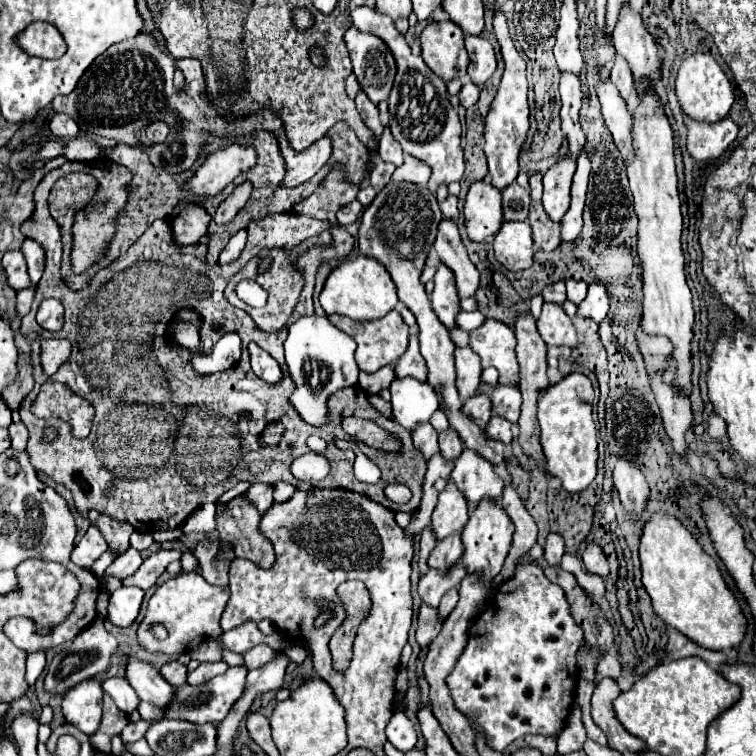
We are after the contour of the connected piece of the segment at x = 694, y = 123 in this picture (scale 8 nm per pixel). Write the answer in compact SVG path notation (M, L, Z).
M686 118L686 130L688 152L694 160L720 158L722 152L736 140L738 134L738 126L730 118L724 118L716 124Z

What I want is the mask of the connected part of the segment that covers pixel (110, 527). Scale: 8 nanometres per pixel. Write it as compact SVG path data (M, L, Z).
M100 514L98 520L94 522L94 526L104 536L104 540L108 544L108 550L114 552L116 556L124 554L130 548L128 540L130 540L130 534L134 532L134 528L128 522L120 522L120 520L114 520L106 514Z

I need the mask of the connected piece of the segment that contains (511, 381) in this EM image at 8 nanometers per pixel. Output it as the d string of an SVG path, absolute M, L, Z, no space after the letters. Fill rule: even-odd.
M486 320L480 328L470 332L470 348L482 358L482 366L494 366L500 370L500 384L518 386L520 366L514 354L516 338L514 330L496 320Z

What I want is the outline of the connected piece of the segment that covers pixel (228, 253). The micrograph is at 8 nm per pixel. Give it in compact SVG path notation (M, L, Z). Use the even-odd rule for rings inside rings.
M240 230L240 232L236 232L236 234L230 238L230 242L228 242L226 248L222 250L218 262L220 262L220 264L232 262L232 258L238 258L238 256L240 256L240 252L244 250L244 246L246 246L246 230Z

